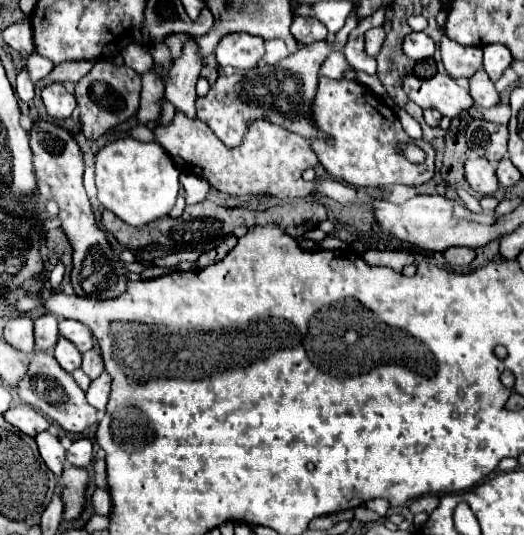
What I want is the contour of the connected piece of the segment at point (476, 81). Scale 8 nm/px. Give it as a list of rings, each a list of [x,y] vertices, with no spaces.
[[[479,69],[475,75],[469,77],[469,93],[475,105],[481,109],[489,109],[499,103],[499,93],[483,69]]]

